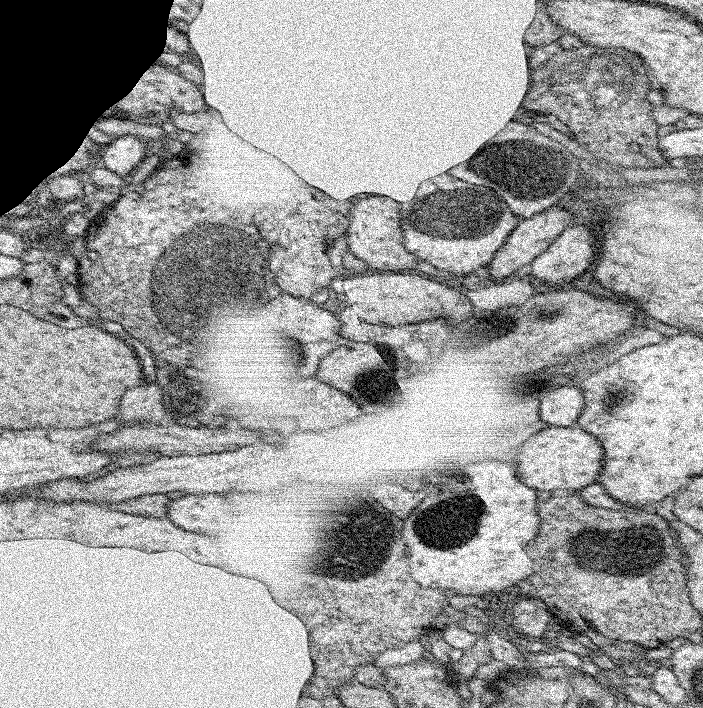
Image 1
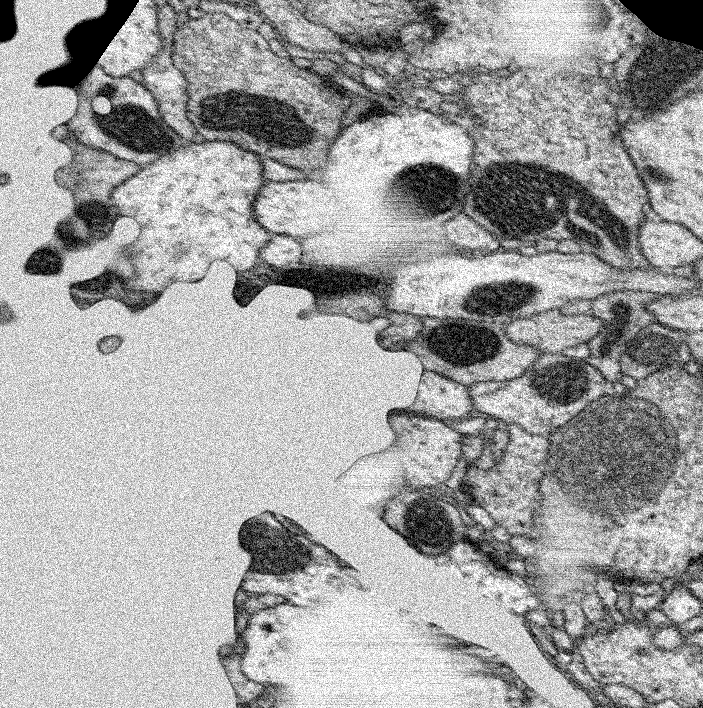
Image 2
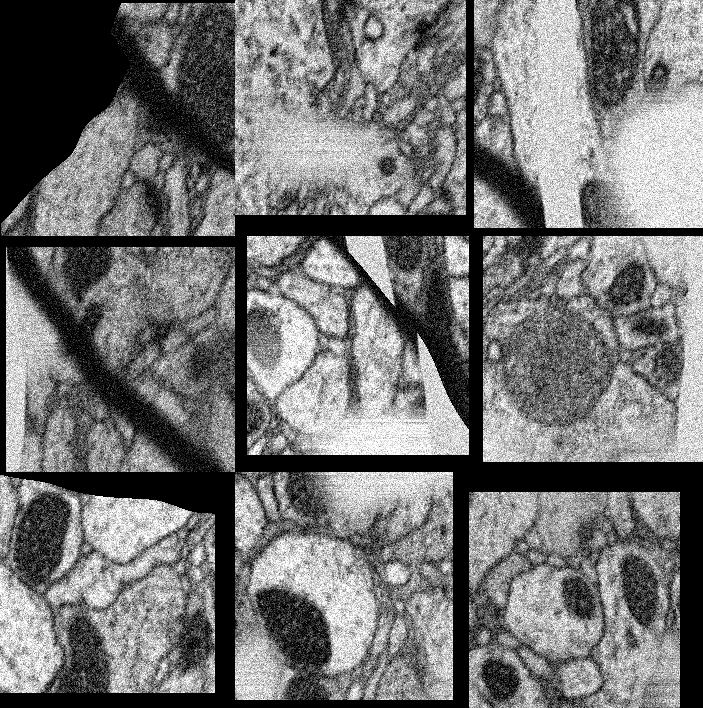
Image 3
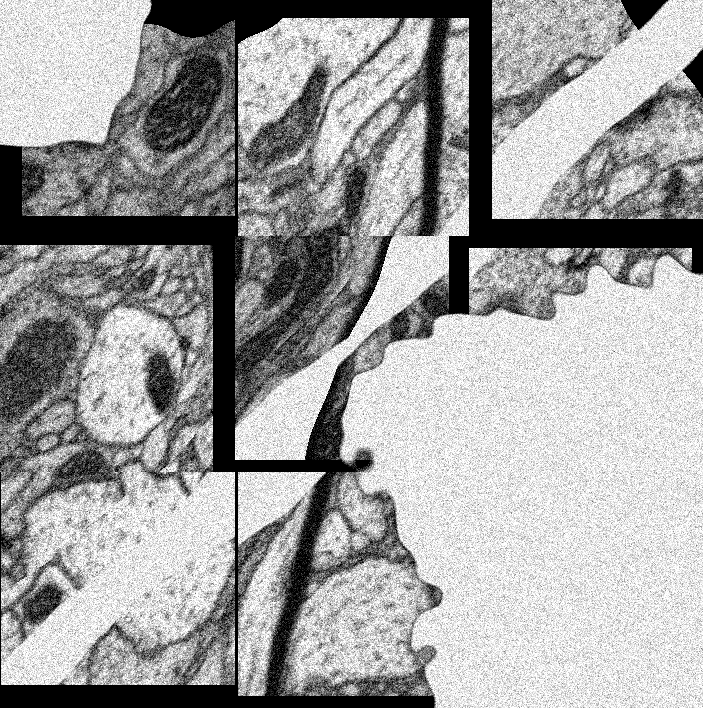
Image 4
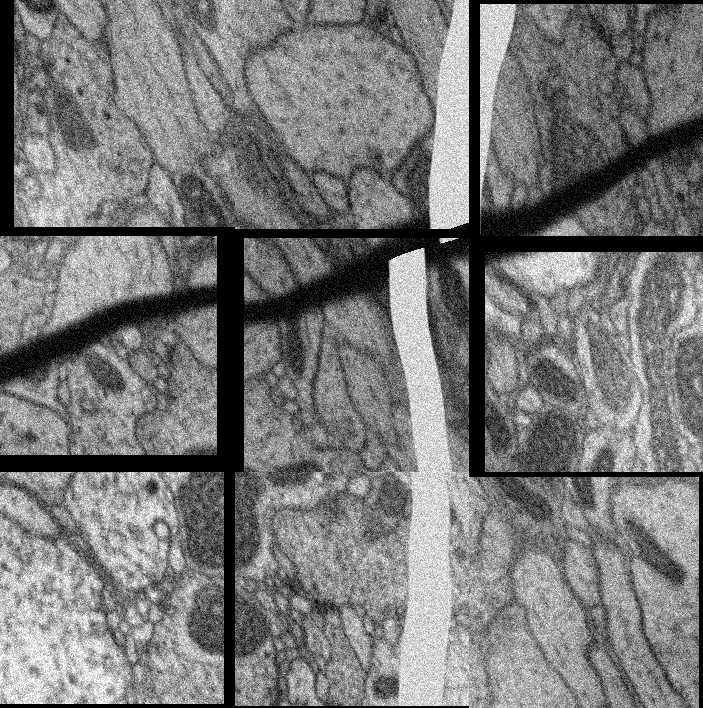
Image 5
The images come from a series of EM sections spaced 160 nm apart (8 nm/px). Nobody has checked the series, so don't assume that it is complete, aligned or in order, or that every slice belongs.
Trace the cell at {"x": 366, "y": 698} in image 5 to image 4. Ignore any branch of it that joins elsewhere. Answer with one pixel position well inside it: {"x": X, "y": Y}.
{"x": 667, "y": 130}

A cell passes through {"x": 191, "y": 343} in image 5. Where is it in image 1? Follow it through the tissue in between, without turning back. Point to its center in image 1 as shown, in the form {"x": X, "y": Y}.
{"x": 373, "y": 236}

